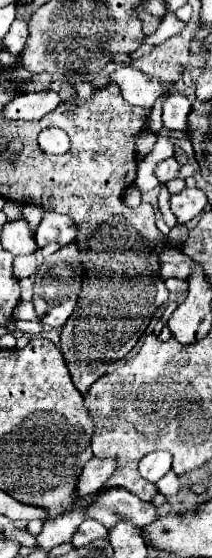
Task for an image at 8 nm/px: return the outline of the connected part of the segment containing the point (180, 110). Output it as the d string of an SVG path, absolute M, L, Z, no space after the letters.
M166 93L164 95L164 107L162 107L162 121L168 129L186 131L188 129L188 113L190 113L190 101L182 93Z

